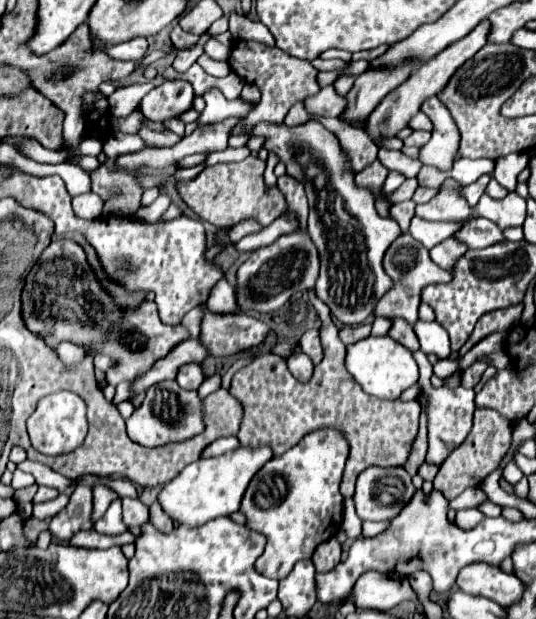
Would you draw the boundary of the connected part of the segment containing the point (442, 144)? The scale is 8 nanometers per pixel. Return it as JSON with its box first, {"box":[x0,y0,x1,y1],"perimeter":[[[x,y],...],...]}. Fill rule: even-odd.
{"box":[419,96,459,172],"perimeter":[[[437,96],[427,98],[421,106],[421,112],[429,116],[437,132],[433,132],[431,140],[421,148],[419,160],[439,168],[441,172],[447,172],[453,168],[459,150],[459,130],[455,128],[455,120],[451,120],[451,112],[447,112],[447,106],[441,104]]]}

